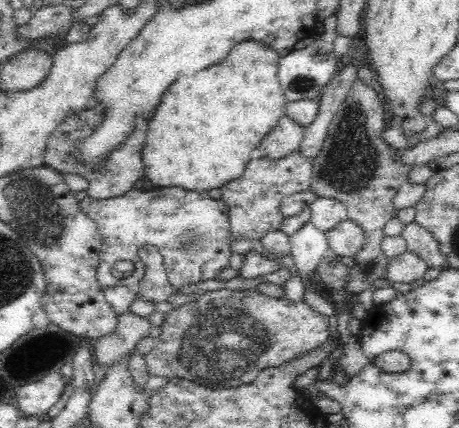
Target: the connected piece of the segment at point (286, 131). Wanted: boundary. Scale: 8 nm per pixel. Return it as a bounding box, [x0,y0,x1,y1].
[259,113,305,159]

